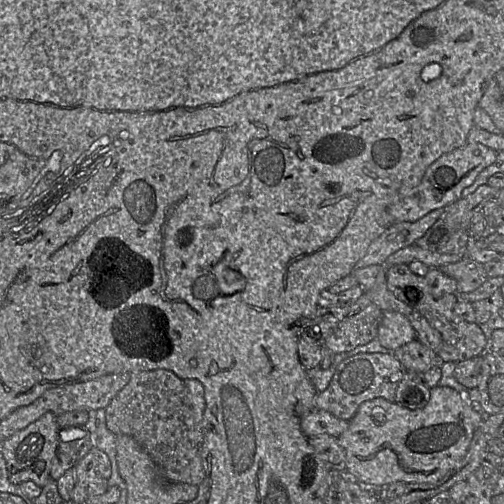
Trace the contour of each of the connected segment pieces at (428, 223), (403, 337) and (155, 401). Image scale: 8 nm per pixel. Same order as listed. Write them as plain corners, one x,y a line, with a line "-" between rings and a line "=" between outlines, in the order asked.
444,208
435,209
414,222
404,221
389,226
379,237
371,242
366,254
356,267
384,265
387,258
405,247
415,245
427,230
438,220
=
383,311
376,338
384,348
395,351
415,340
416,331
411,326
410,320
402,313
=
172,371
131,372
128,384
105,408
107,428
116,436
132,437
150,456
168,481
200,485
204,480
202,446
205,396
202,383
182,379

